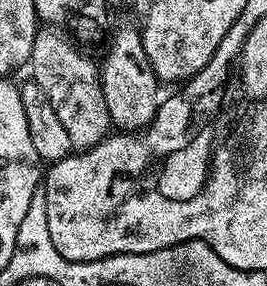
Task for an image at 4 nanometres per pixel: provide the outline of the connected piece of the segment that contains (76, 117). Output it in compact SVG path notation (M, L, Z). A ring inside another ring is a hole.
M40 27L36 30L30 60L31 80L46 91L50 107L58 111L58 120L70 135L73 150L93 149L110 133L108 108L100 86L100 70L97 62L92 62L61 30Z

